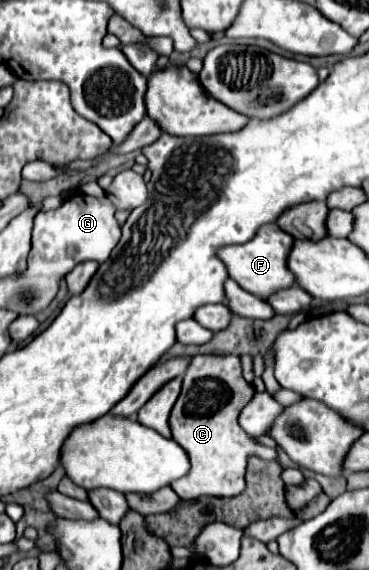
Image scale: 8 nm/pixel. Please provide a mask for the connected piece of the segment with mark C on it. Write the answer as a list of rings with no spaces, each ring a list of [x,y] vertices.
[[[196,354],[186,370],[182,392],[170,414],[172,438],[190,456],[190,472],[170,486],[180,500],[196,500],[200,496],[238,496],[244,490],[244,472],[250,456],[262,460],[278,460],[278,450],[260,444],[238,426],[238,414],[254,398],[254,386],[242,378],[240,356]]]

